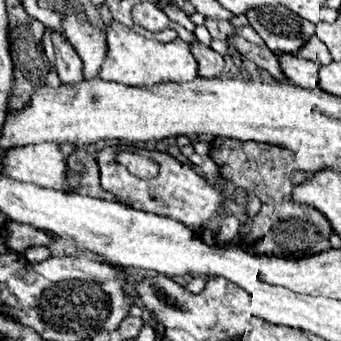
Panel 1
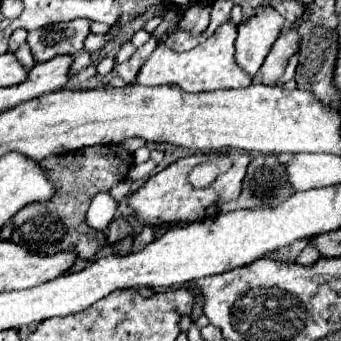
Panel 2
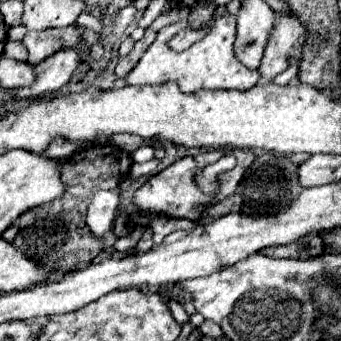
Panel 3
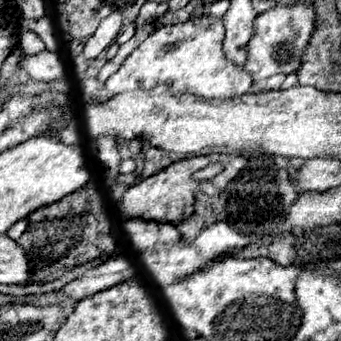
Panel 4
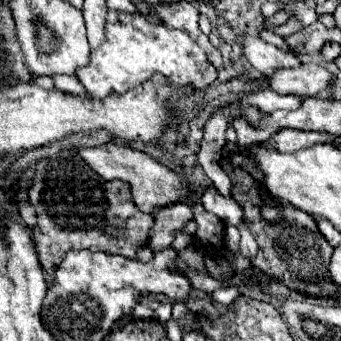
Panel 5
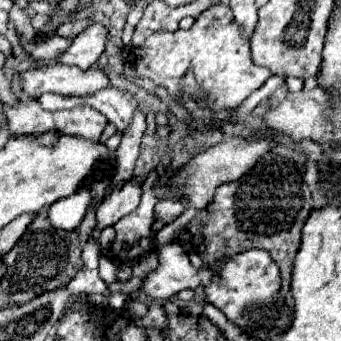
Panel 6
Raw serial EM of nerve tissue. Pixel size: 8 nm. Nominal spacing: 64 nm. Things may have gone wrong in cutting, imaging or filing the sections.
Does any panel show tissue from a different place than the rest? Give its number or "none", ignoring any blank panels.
none

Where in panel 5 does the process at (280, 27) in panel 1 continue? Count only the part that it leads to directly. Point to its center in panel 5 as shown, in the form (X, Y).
(308, 42)

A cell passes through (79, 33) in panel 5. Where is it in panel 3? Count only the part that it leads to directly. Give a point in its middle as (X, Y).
(286, 43)

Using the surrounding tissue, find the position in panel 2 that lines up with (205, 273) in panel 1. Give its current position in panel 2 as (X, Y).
(138, 282)

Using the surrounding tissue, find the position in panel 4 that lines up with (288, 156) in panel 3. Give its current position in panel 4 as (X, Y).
(277, 161)

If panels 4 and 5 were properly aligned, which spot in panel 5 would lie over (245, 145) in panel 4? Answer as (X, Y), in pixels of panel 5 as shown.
(84, 140)

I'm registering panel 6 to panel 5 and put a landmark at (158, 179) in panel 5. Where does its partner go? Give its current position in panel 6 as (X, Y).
(182, 179)

